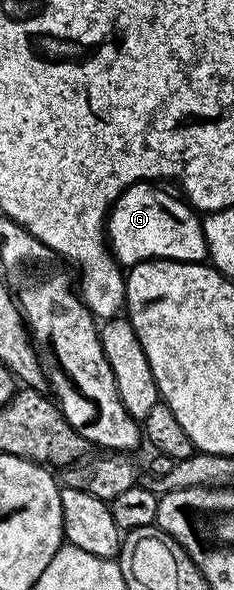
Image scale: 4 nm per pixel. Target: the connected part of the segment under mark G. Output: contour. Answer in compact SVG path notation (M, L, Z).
M138 182L112 204L105 237L115 261L123 268L152 260L206 263L209 255L203 218L182 197L174 198L169 191L157 187L149 182Z

